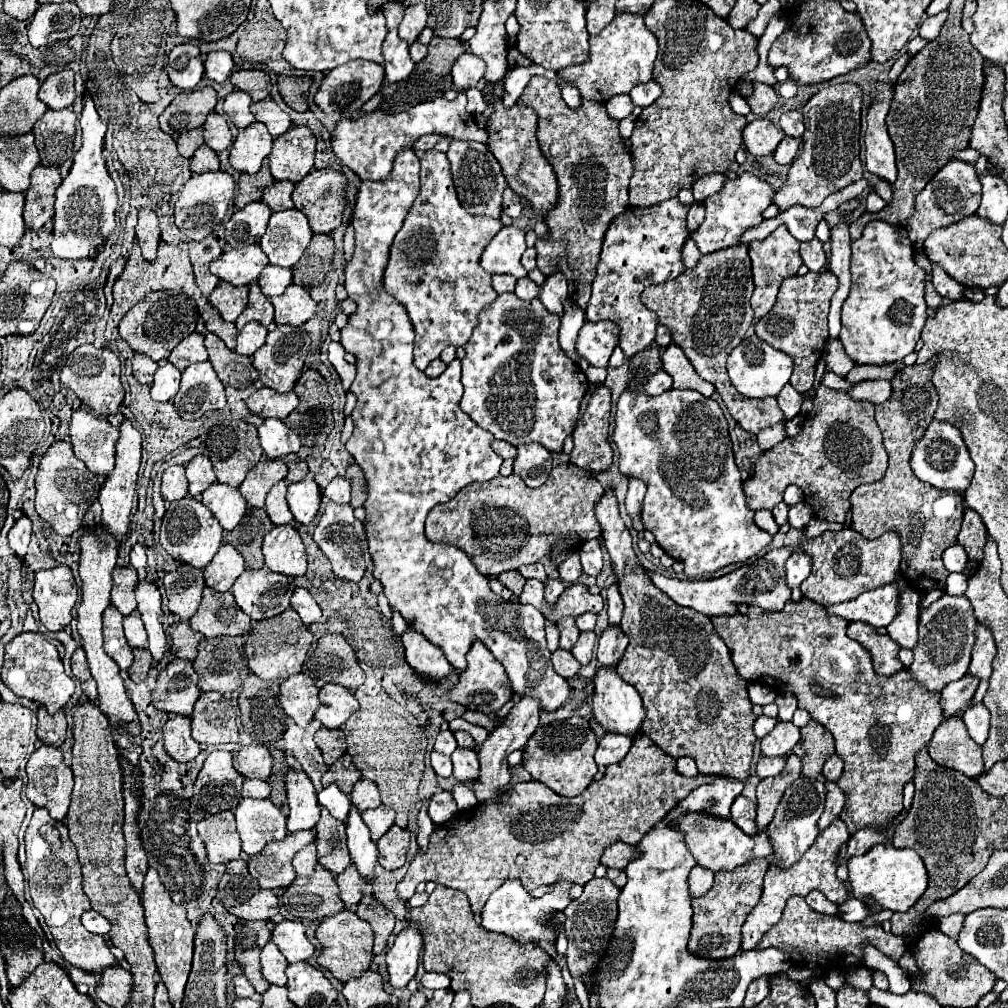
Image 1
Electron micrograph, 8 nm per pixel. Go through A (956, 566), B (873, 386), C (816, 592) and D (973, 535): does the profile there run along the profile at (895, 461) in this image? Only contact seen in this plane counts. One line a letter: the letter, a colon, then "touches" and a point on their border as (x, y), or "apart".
A: touches (941, 558)
B: touches (889, 397)
C: touches (881, 535)
D: touches (960, 524)

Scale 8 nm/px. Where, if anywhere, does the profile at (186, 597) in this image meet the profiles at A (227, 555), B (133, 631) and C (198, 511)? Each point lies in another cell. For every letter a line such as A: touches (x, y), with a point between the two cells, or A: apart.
A: touches (203, 577)
B: apart
C: touches (192, 566)

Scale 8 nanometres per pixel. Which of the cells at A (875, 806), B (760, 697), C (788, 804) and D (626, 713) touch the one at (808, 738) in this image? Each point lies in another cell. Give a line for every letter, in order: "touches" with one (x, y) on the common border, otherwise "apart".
A: touches (828, 731)
B: apart
C: touches (810, 778)
D: apart

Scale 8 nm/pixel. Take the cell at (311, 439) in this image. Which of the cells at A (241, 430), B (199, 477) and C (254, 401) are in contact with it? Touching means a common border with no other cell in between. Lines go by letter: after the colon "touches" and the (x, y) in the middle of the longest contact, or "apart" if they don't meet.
A: apart
B: apart
C: touches (296, 406)

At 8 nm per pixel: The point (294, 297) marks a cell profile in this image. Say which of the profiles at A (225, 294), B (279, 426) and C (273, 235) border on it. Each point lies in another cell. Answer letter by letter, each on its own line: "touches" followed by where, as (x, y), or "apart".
A: apart
B: apart
C: apart

